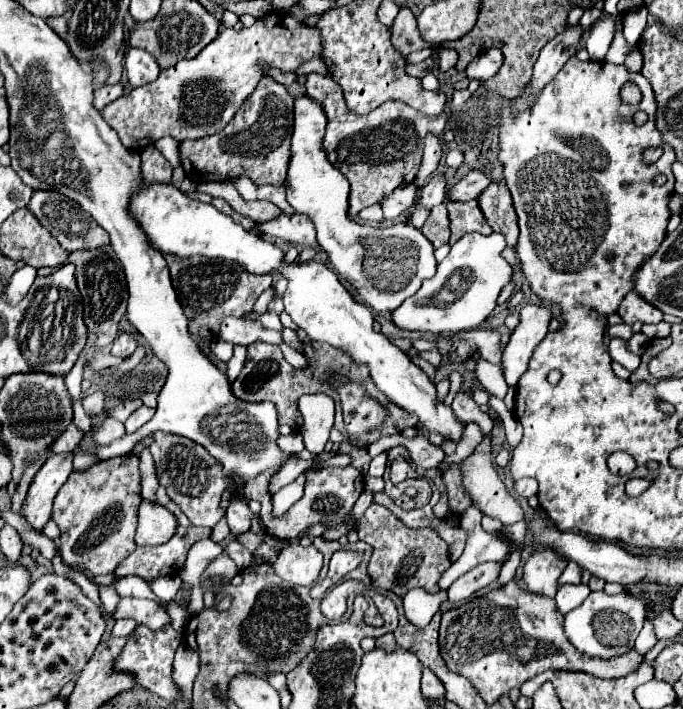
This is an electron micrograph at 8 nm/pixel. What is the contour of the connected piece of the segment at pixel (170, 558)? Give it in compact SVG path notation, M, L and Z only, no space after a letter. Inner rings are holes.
M159 486L157 489L157 499L161 501L161 505L163 505L165 509L169 509L169 511L177 517L177 531L175 531L175 535L173 535L165 545L139 547L139 549L135 549L129 557L125 557L125 559L117 565L117 569L115 569L117 575L141 575L141 577L147 579L147 581L153 581L153 579L157 579L157 577L161 577L161 575L169 575L169 573L177 571L177 563L179 563L179 567L185 563L187 551L191 549L193 543L197 543L197 541L201 541L201 539L207 539L207 537L211 535L211 529L209 529L209 527L195 527L195 525L187 519L187 515L181 513L181 509L167 497L165 488L162 486Z

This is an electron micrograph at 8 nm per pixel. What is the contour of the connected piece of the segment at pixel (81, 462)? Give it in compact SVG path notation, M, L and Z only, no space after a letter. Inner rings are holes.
M79 451L79 453L75 453L75 459L73 459L75 471L83 471L83 469L91 467L93 463L97 463L97 459L95 459L89 451Z

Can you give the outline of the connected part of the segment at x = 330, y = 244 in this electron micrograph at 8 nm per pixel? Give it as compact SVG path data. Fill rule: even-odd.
M307 95L295 97L295 129L291 139L291 161L287 169L287 201L297 211L307 215L317 227L317 243L329 255L335 271L347 279L363 303L367 303L377 313L391 313L407 297L411 297L423 279L435 275L433 245L423 237L413 225L395 223L387 229L377 229L373 225L361 225L347 215L347 195L349 181L329 165L321 141L327 127L327 117L323 105Z

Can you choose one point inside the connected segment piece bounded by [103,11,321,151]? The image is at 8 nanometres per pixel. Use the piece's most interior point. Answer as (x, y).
(197, 97)

